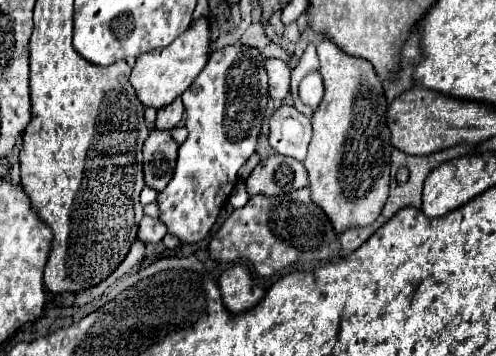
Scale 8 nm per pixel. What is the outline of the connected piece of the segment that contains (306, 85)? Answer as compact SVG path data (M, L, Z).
M318 71L308 73L302 81L300 81L300 97L306 105L310 105L312 109L318 107L318 103L322 101L322 93L324 93L324 83Z

